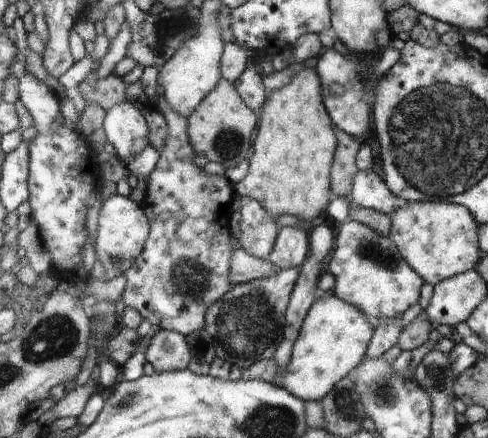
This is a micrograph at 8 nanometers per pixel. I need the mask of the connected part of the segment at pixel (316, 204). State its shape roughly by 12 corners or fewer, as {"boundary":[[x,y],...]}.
{"boundary":[[304,66],[267,94],[237,194],[275,222],[328,205],[337,135]]}

